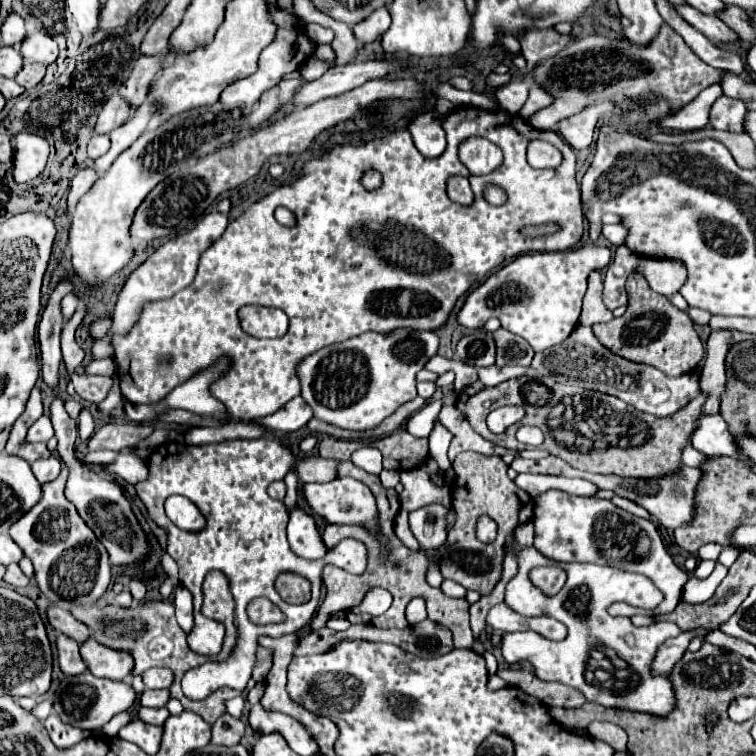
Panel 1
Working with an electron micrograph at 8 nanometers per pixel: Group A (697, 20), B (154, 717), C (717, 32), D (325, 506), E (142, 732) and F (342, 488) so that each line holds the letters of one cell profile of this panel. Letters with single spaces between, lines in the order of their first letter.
A C
B
D F
E

